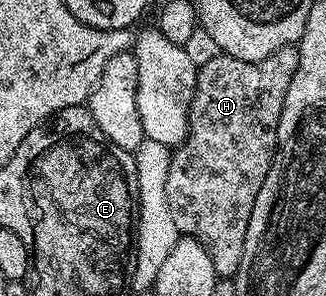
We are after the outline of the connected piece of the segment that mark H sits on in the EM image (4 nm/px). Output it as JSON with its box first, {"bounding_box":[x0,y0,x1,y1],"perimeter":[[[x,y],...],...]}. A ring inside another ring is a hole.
{"bounding_box":[165,46,298,279],"perimeter":[[[286,46],[273,52],[273,56],[256,62],[237,60],[220,52],[215,59],[198,67],[187,139],[174,147],[165,196],[169,196],[173,224],[177,224],[180,235],[196,238],[201,248],[209,252],[209,260],[213,260],[213,268],[219,278],[234,279],[235,273],[241,268],[241,252],[245,252],[249,216],[253,212],[257,192],[261,192],[261,184],[265,184],[265,176],[269,176],[269,168],[275,159],[281,108],[285,104],[285,92],[289,92],[289,84],[293,84],[298,63],[298,49]]]}

